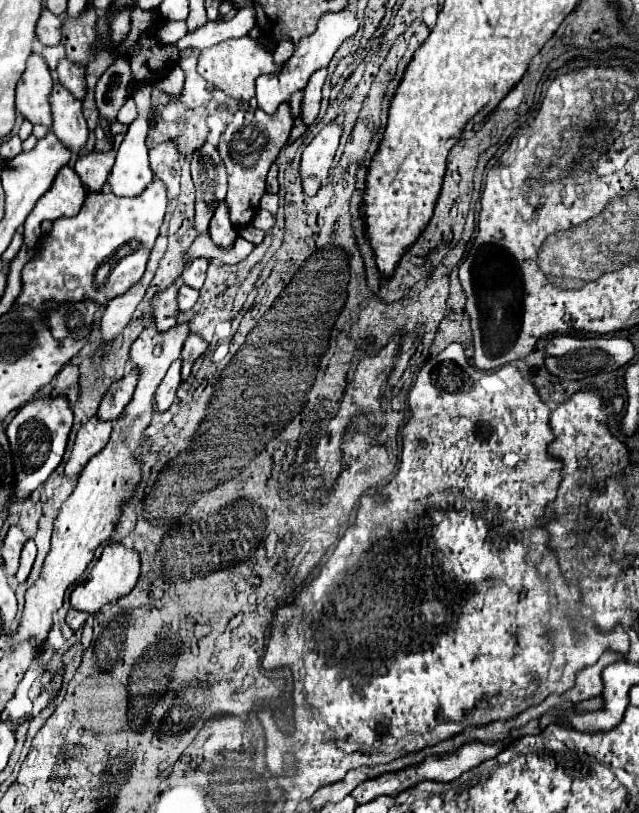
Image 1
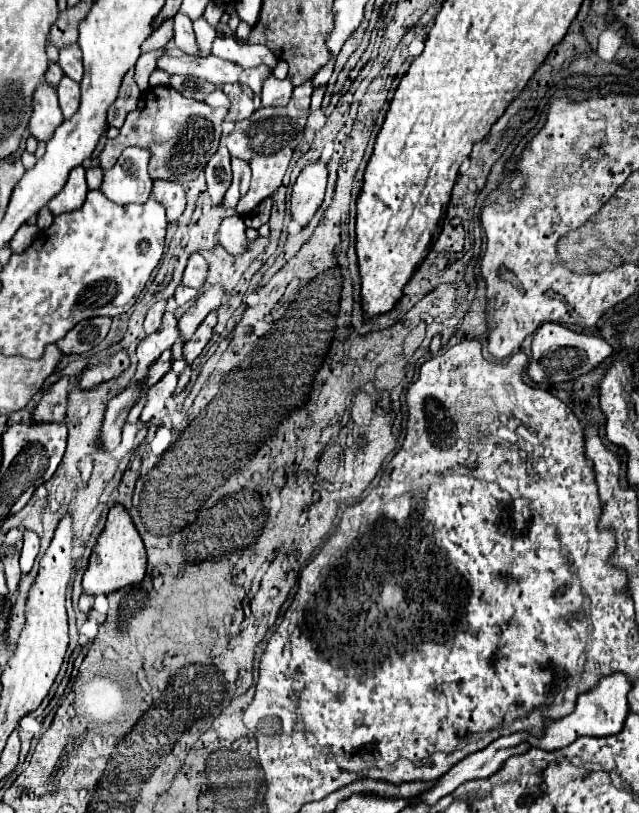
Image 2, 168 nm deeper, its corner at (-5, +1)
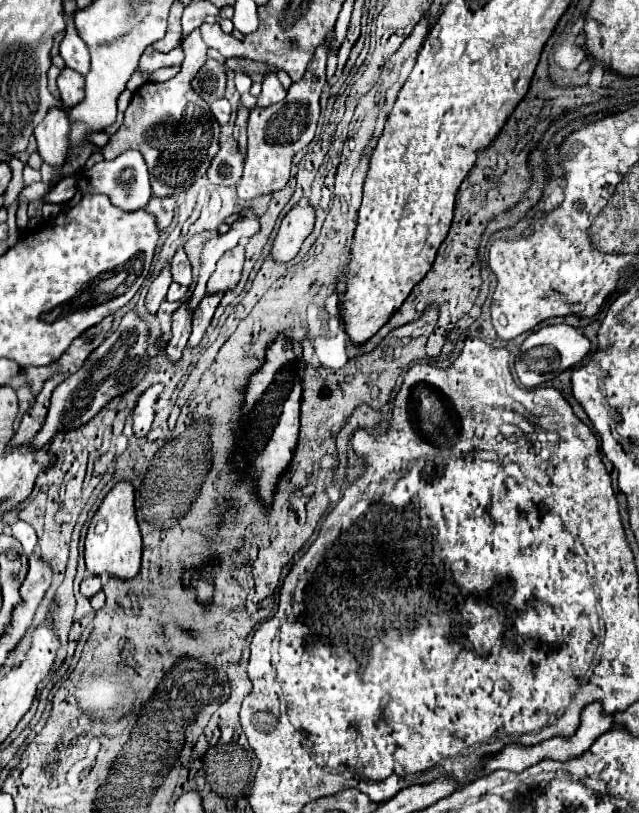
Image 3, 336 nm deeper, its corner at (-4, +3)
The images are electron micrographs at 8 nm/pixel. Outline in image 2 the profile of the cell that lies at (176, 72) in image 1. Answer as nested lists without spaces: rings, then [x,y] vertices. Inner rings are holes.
[[[171,76],[171,86],[177,92],[181,92],[183,96],[195,98],[195,100],[205,100],[205,96],[217,88],[209,82],[193,78],[193,76]]]

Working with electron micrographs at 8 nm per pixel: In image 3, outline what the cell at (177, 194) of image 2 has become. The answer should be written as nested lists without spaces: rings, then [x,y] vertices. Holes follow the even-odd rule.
[[[152,196],[148,206],[146,206],[146,210],[156,216],[156,222],[158,222],[160,230],[170,226],[170,222],[174,218],[174,208],[176,208],[176,198],[174,196],[166,196],[166,198]]]

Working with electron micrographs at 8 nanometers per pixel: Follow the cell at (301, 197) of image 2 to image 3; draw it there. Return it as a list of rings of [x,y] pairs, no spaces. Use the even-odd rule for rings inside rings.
[[[308,202],[294,204],[292,210],[282,218],[278,236],[272,244],[270,258],[278,260],[278,262],[292,260],[298,254],[306,236],[312,232],[314,218],[316,218],[316,210],[312,204],[308,204]]]

